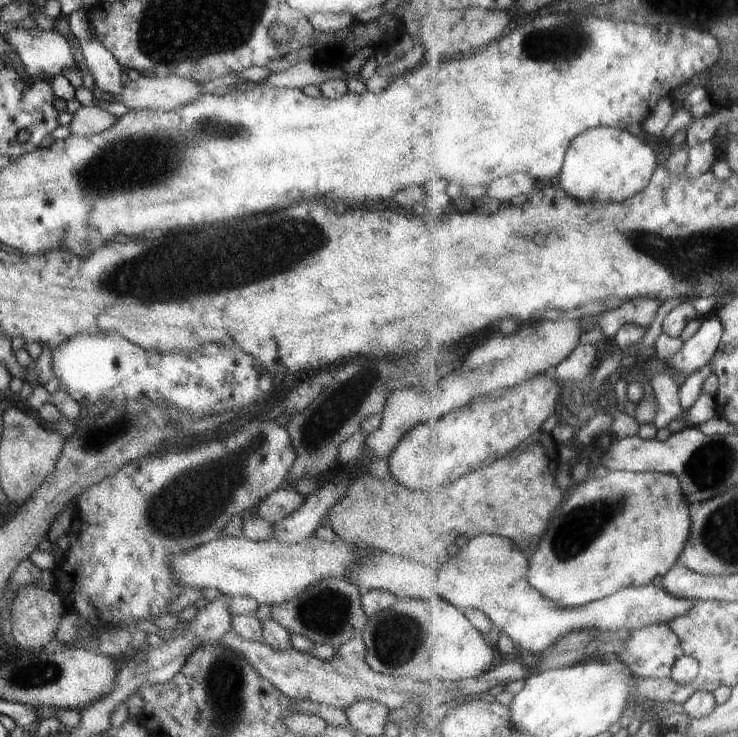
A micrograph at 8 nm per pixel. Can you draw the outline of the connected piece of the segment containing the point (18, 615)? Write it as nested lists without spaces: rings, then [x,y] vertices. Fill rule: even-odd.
[[[24,585],[17,590],[12,604],[11,626],[14,636],[15,650],[44,650],[49,642],[55,639],[56,630],[60,626],[60,620],[65,616],[66,604],[64,600],[47,588]]]

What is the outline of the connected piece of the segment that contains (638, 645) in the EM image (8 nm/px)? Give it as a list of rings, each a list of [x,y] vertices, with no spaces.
[[[663,624],[635,630],[619,654],[640,677],[672,679],[674,665],[685,655],[678,634]]]

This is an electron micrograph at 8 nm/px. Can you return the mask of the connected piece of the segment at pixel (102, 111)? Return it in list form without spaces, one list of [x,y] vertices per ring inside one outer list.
[[[103,104],[81,106],[74,114],[68,128],[72,136],[91,137],[109,129],[117,118],[109,113]]]

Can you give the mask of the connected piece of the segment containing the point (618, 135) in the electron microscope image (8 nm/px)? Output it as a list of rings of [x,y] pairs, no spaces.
[[[592,128],[570,146],[561,174],[562,186],[582,202],[618,204],[634,198],[653,182],[658,170],[658,154],[645,140],[620,128]]]

